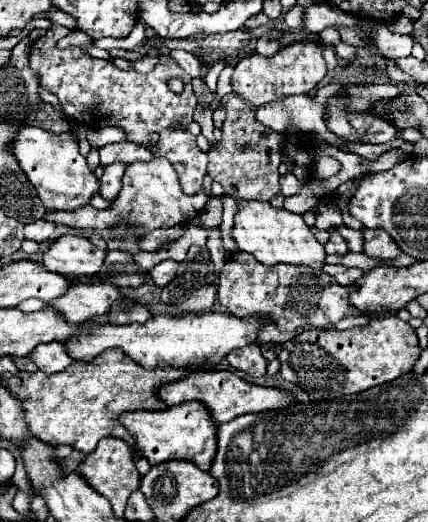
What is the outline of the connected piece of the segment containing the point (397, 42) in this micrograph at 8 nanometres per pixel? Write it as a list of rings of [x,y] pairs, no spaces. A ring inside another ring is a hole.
[[[374,22],[372,26],[374,26],[374,50],[378,50],[378,54],[382,54],[388,60],[406,58],[410,54],[410,50],[412,50],[410,36],[394,34],[386,28],[386,24]]]

